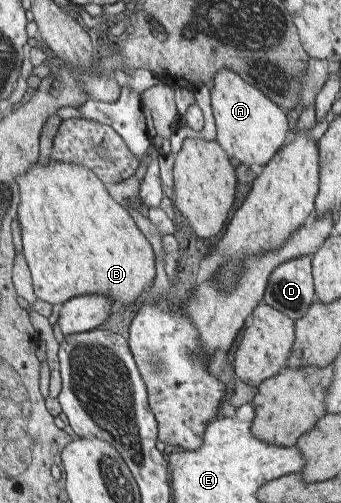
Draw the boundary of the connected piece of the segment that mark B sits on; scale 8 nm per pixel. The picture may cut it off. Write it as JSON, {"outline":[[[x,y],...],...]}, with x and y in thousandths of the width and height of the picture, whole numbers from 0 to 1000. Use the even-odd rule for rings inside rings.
{"outline":[[[152,316],[138,328],[106,320],[67,346],[47,350],[47,364],[67,509],[91,539],[97,577],[111,594],[170,606],[223,588],[287,584],[320,590],[349,610],[393,600],[443,567],[457,527],[440,481],[370,412],[323,390],[299,358],[267,336],[240,326]]]}

